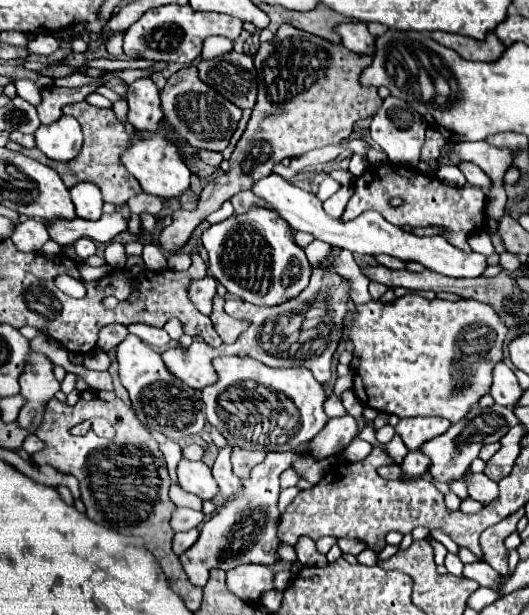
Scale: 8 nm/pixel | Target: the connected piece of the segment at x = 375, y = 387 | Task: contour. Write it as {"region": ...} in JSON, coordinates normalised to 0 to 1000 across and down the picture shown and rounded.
{"region":[[[769,476],[769,480],[754,483],[754,486],[747,486],[743,493],[698,489],[690,496],[675,496],[664,525],[667,525],[667,535],[660,535],[660,551],[667,554],[667,577],[679,584],[679,597],[675,597],[667,616],[667,639],[675,642],[675,649],[690,662],[705,662],[705,665],[713,665],[720,672],[732,672],[732,675],[750,675],[750,678],[788,678],[788,675],[819,678],[819,675],[826,675],[826,678],[849,681],[853,688],[864,688],[868,681],[875,681],[887,672],[887,665],[894,659],[905,655],[905,649],[917,639],[924,639],[932,597],[943,587],[951,587],[951,554],[958,548],[958,538],[955,538],[955,532],[947,532],[947,519],[940,519],[940,509],[924,496],[902,493],[894,486],[868,486],[868,489],[819,486],[819,489],[811,489],[811,486],[800,486],[788,476]]]}

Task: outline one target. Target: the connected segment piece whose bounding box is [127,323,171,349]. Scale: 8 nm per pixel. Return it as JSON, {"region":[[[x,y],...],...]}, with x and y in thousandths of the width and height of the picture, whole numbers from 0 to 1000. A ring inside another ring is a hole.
{"region":[[[251,525],[251,528],[244,528],[240,535],[244,535],[244,541],[248,541],[248,545],[267,548],[267,554],[270,554],[270,558],[289,561],[289,564],[301,564],[301,567],[308,567],[308,564],[323,554],[323,551],[319,551],[319,545],[312,541],[312,535],[297,535],[297,532],[289,532],[289,528]]]}

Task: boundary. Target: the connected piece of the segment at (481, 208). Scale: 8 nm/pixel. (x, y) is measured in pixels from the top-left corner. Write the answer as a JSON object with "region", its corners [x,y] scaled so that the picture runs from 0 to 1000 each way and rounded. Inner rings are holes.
{"region":[[[743,265],[720,272],[698,272],[682,288],[671,291],[671,317],[656,330],[656,340],[645,356],[660,359],[679,353],[686,343],[709,340],[750,369],[830,367],[837,372],[836,384],[849,395],[879,411],[890,411],[883,398],[883,382],[890,376],[913,372],[917,363],[917,317],[905,304],[849,304],[830,294],[822,285],[796,285],[781,272],[743,272]],[[739,320],[762,320],[758,337],[739,337]]]}

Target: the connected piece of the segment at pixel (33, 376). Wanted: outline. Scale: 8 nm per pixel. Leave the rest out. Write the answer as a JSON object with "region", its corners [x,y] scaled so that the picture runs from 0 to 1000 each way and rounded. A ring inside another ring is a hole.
{"region":[[[59,571],[47,600],[36,613],[40,642],[51,646],[51,659],[40,665],[32,688],[59,704],[78,691],[85,655],[112,636],[112,620],[100,610],[100,587],[81,574]]]}

